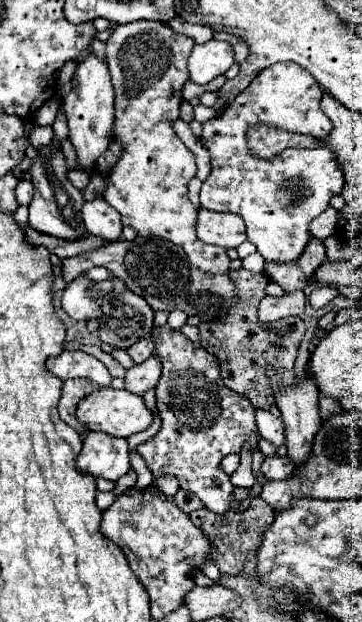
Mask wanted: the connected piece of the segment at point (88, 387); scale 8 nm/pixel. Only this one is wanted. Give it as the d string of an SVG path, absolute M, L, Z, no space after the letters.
M69 379L63 383L63 391L61 391L61 401L59 401L59 415L71 425L75 427L79 433L85 431L85 427L77 421L75 417L75 409L79 405L81 399L85 399L89 395L89 391L97 391L101 389L97 383L91 383L87 379Z

